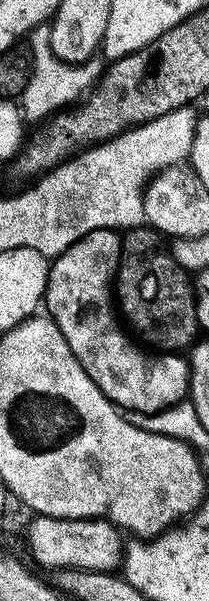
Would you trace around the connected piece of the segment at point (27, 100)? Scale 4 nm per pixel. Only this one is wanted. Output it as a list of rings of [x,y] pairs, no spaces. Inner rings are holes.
[[[42,24],[32,29],[28,36],[28,44],[32,53],[32,69],[30,82],[26,90],[19,98],[18,104],[21,108],[23,120],[29,124],[40,123],[47,120],[53,113],[67,108],[81,100],[85,93],[94,85],[106,68],[105,60],[101,56],[92,57],[81,65],[66,64],[53,55],[50,47],[49,24]]]

